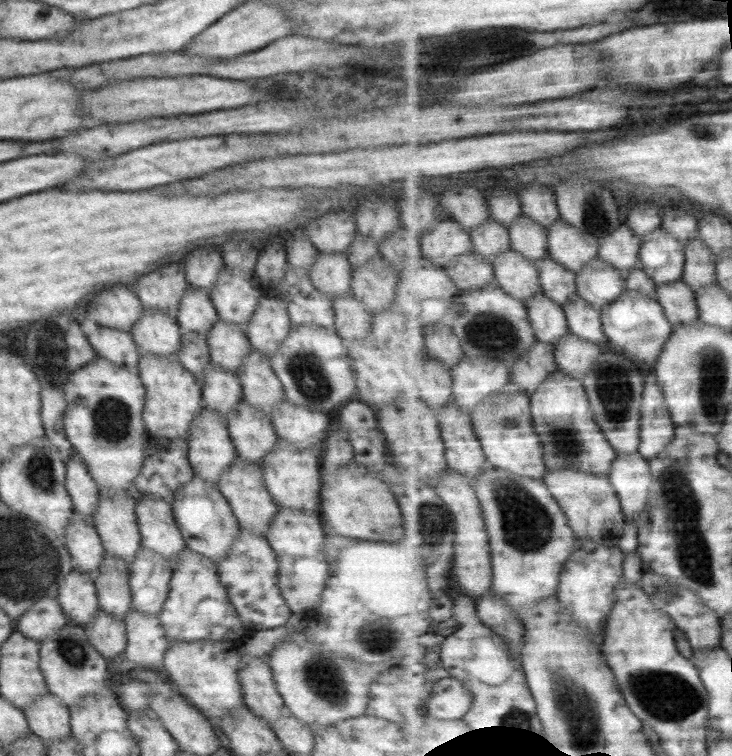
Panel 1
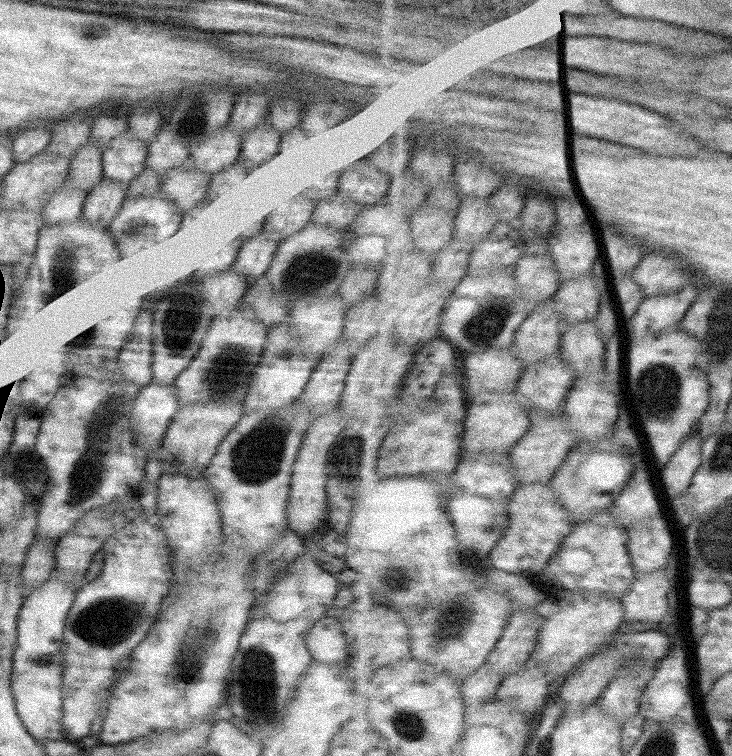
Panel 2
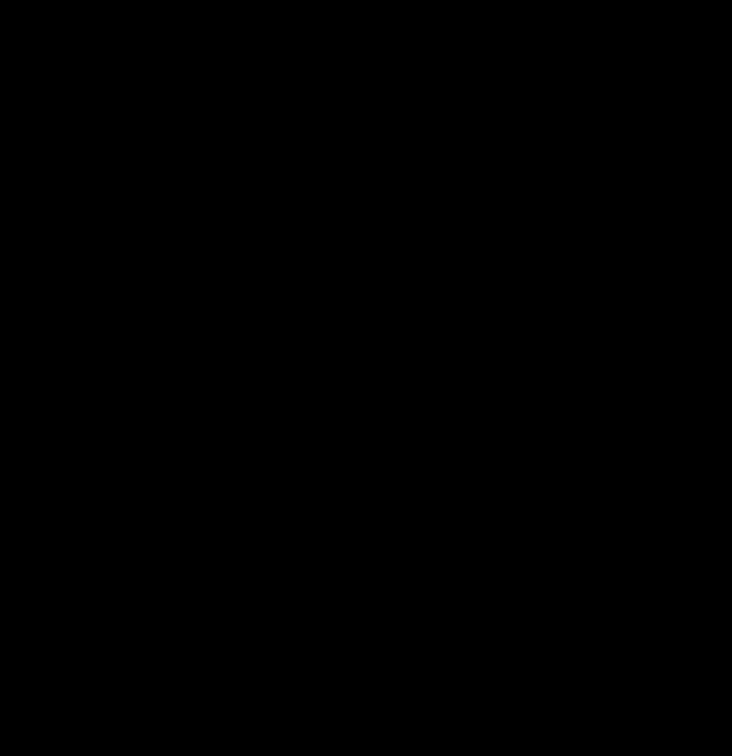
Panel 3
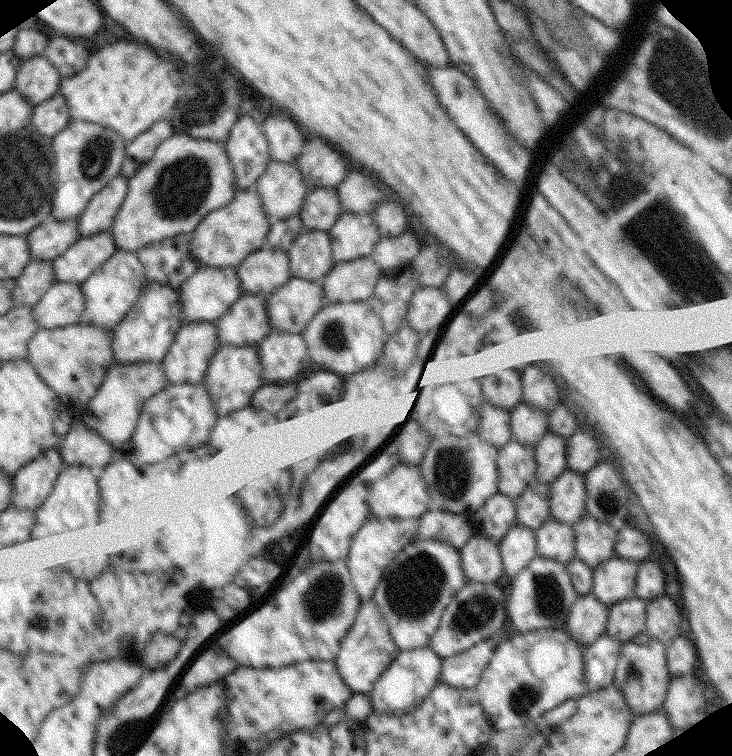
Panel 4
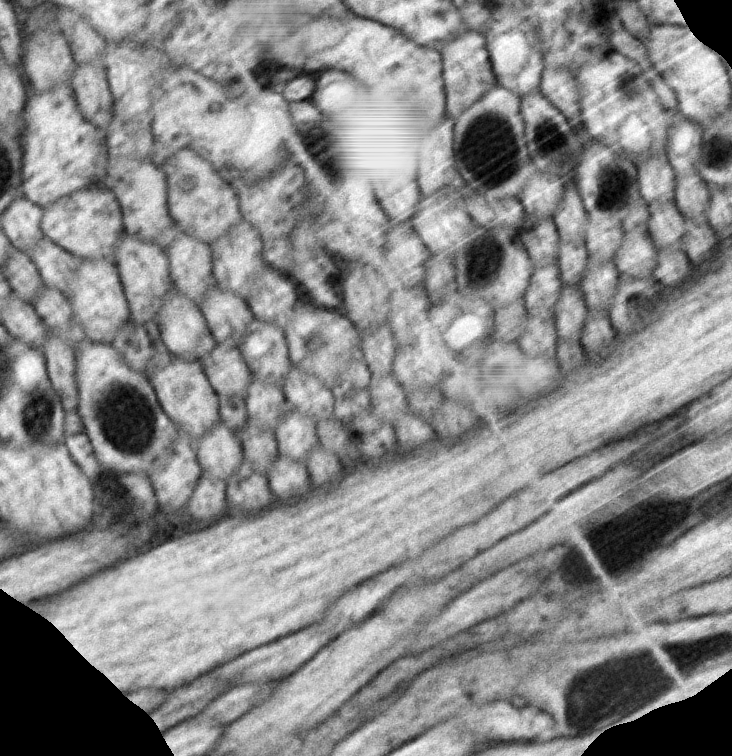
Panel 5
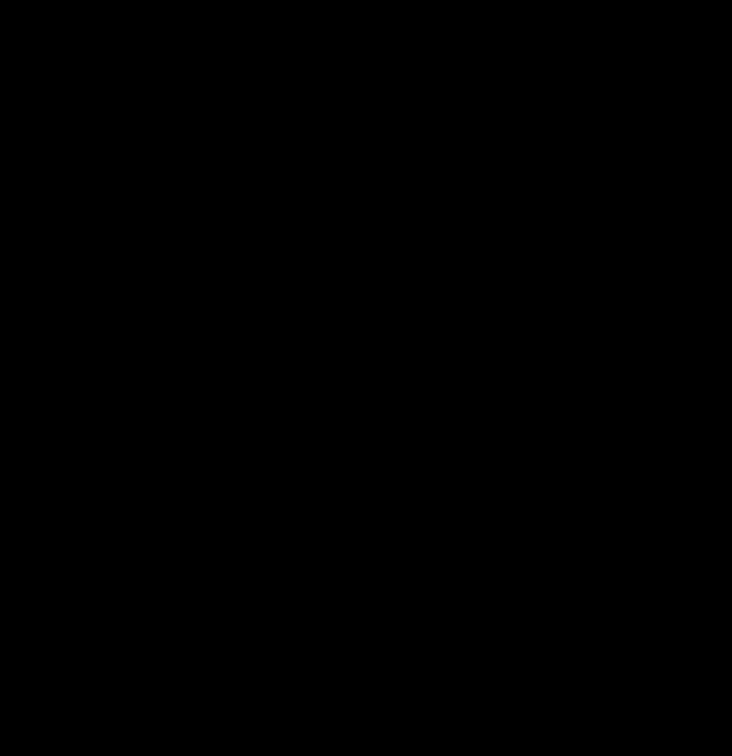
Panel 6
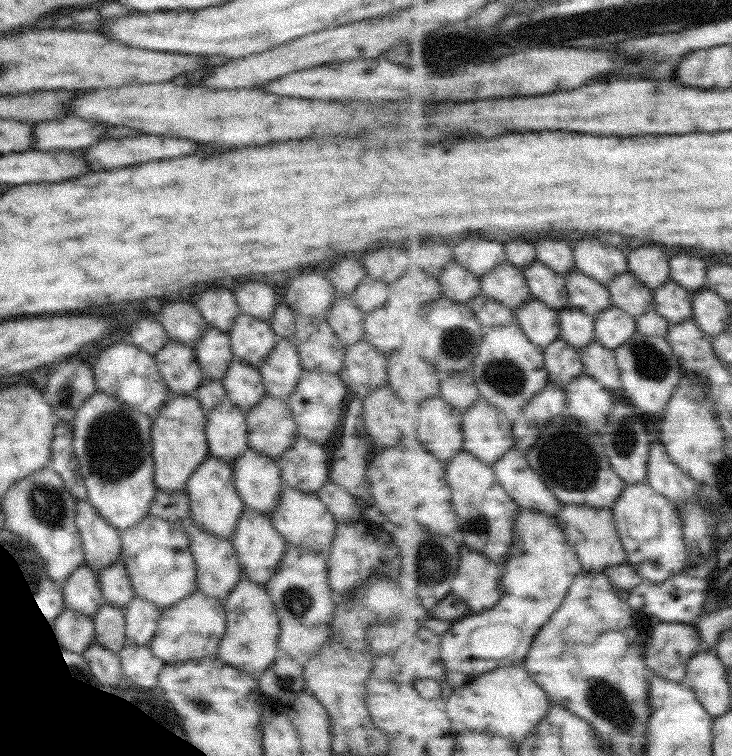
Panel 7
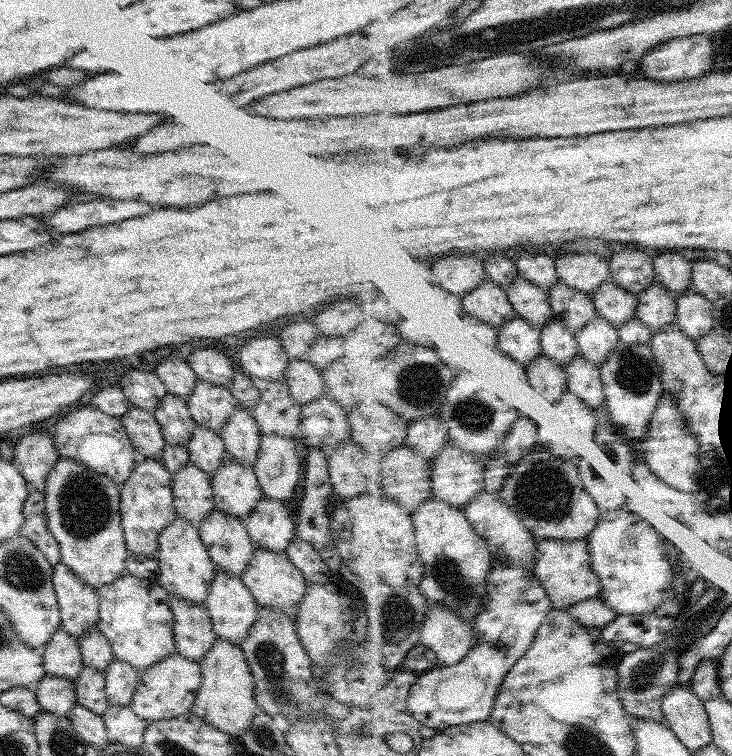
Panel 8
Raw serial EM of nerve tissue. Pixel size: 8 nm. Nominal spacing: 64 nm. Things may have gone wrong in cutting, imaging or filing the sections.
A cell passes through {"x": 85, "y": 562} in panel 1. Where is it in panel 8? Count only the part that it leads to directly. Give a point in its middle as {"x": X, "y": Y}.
{"x": 62, "y": 656}

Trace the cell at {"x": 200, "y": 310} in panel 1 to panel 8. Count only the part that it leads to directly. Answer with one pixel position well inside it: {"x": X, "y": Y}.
{"x": 173, "y": 416}

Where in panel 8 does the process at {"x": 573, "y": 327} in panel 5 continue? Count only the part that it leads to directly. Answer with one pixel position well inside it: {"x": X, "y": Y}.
{"x": 535, "y": 304}

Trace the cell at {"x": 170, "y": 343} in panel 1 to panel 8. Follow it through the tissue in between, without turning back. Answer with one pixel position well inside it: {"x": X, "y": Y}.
{"x": 142, "y": 427}

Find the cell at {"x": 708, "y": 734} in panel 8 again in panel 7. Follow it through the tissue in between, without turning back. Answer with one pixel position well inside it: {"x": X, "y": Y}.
{"x": 707, "y": 673}

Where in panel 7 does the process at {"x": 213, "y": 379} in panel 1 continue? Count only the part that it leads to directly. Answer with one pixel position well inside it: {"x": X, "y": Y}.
{"x": 226, "y": 431}

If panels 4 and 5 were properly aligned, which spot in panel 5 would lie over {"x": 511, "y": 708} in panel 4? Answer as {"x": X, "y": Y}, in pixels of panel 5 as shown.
{"x": 619, "y": 75}

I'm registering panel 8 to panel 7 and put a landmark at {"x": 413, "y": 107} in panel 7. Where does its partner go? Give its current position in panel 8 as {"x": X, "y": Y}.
{"x": 384, "y": 121}

